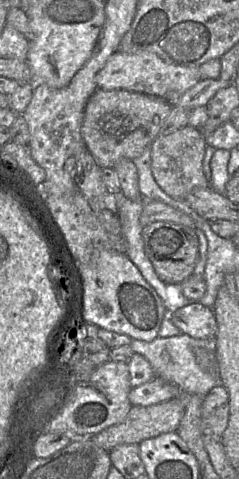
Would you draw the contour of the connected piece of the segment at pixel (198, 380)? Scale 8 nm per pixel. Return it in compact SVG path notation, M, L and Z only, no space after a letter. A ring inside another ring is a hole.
M180 334L167 338L156 337L151 342L132 339L130 347L134 353L142 355L150 362L156 376L175 384L182 392L206 397L213 388L221 385L217 370L217 360L215 371L205 371L197 363L194 353L194 350L199 347L216 353L216 337L211 339L196 339L186 334Z

